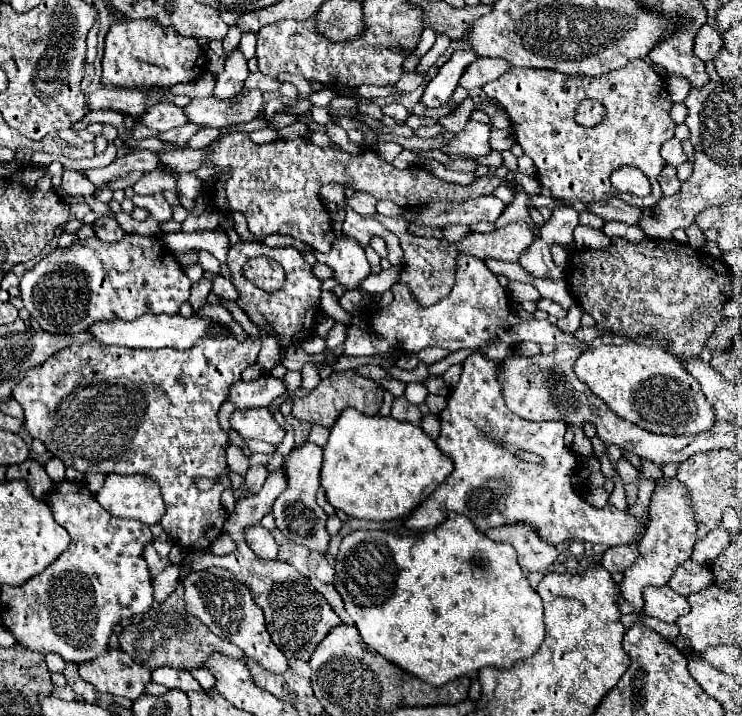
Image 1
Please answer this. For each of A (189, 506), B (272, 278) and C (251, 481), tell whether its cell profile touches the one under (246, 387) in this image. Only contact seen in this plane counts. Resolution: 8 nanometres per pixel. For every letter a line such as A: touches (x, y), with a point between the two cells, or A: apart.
A: touches (229, 388)
B: apart
C: apart

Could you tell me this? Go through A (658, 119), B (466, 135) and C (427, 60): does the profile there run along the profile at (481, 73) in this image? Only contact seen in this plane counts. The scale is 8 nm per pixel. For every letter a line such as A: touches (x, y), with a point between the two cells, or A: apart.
A: touches (495, 78)
B: apart
C: apart

